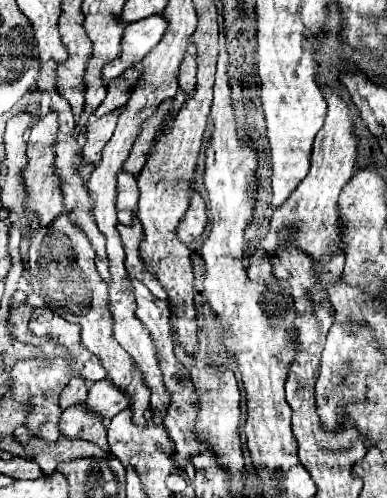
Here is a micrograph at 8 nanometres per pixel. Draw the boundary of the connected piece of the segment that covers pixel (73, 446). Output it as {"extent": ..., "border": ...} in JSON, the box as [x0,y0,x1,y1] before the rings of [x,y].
{"extent":[16,426,114,474],"border":[[[20,426],[16,430],[16,438],[26,446],[28,454],[40,464],[46,474],[52,474],[58,462],[66,462],[72,458],[114,458],[110,450],[100,450],[100,446],[96,446],[94,442],[84,442],[82,438],[58,438],[56,442],[50,442],[46,438],[32,438],[28,426]]]}

